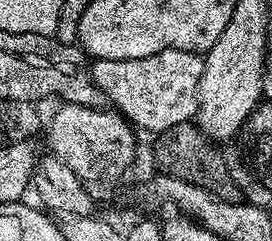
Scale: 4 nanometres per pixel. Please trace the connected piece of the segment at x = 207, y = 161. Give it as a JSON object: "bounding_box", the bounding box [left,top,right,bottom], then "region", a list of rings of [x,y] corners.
{"bounding_box":[154,122,244,203],"region":[[[194,122],[173,125],[173,129],[165,129],[154,136],[155,139],[155,163],[162,174],[173,177],[177,181],[189,181],[189,185],[197,185],[201,189],[207,189],[221,201],[226,203],[244,202],[242,190],[230,177],[228,156],[218,151],[216,144],[207,138]]]}

